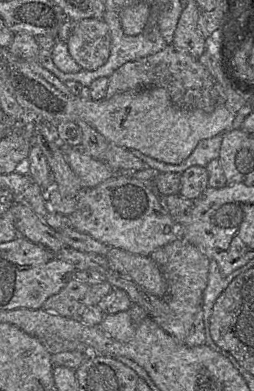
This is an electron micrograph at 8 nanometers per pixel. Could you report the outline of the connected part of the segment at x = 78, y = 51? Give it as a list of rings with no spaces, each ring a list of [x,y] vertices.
[[[94,17],[80,20],[73,24],[66,44],[69,54],[83,70],[96,70],[110,56],[109,27],[104,20]]]

